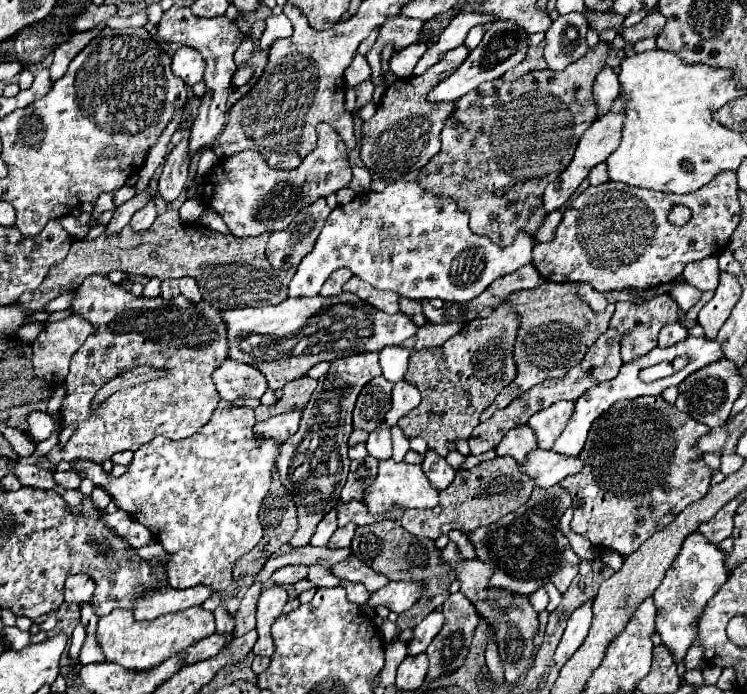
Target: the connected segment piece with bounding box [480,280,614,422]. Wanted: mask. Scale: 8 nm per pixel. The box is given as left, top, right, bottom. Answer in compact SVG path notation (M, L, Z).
M544 280L538 288L534 288L534 290L520 290L520 292L516 292L516 294L512 294L512 296L508 296L508 302L512 304L512 308L514 308L514 304L516 304L516 310L520 312L520 316L522 316L522 324L520 324L520 330L518 330L518 338L516 338L516 346L514 346L514 360L516 360L516 368L518 368L518 376L496 396L496 400L480 414L480 422L486 422L496 410L500 410L500 408L506 408L506 404L512 400L512 398L518 398L522 392L526 392L526 390L530 390L532 386L536 386L538 382L544 382L544 380L548 380L548 378L558 378L558 376L564 376L570 368L574 368L576 364L580 364L582 362L582 358L584 358L584 354L588 352L588 348L596 342L596 338L600 336L600 334L604 334L606 330L608 330L608 322L610 322L610 318L612 318L612 314L614 314L614 306L608 306L604 312L592 312L590 308L588 308L588 304L584 304L576 294L574 294L574 286L572 284L556 284L556 282L548 282L548 280Z

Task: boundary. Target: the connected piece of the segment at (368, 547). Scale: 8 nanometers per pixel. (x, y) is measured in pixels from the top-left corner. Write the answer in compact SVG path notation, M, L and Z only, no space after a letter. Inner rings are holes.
M382 520L370 526L360 526L352 538L352 554L368 564L372 570L384 574L388 580L408 580L422 586L420 600L406 612L398 616L398 628L414 628L424 620L424 616L432 610L436 610L448 596L448 586L454 582L452 572L448 572L446 562L440 558L440 550L434 546L434 540L412 536L406 532L400 522Z

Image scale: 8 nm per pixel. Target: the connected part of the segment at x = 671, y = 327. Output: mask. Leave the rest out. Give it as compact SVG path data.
M674 322L674 324L666 324L662 330L660 330L660 336L658 336L658 346L672 346L680 340L686 340L688 338L688 328L680 322Z

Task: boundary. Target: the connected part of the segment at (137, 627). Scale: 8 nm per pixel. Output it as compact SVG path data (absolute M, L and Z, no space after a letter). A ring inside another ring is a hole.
M202 606L162 614L154 620L136 620L132 610L114 610L98 620L96 640L108 662L116 662L134 672L150 672L168 658L184 652L188 646L200 642L208 634L214 634L214 630L214 614Z

